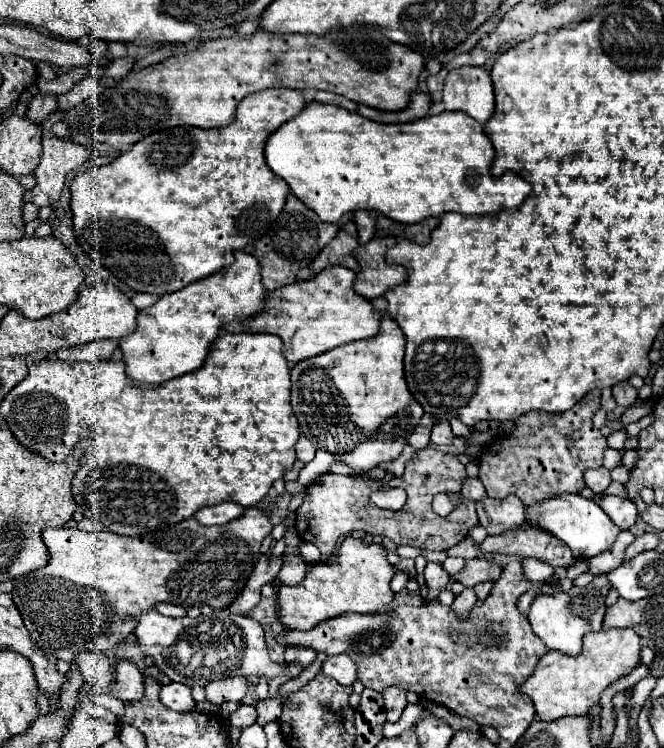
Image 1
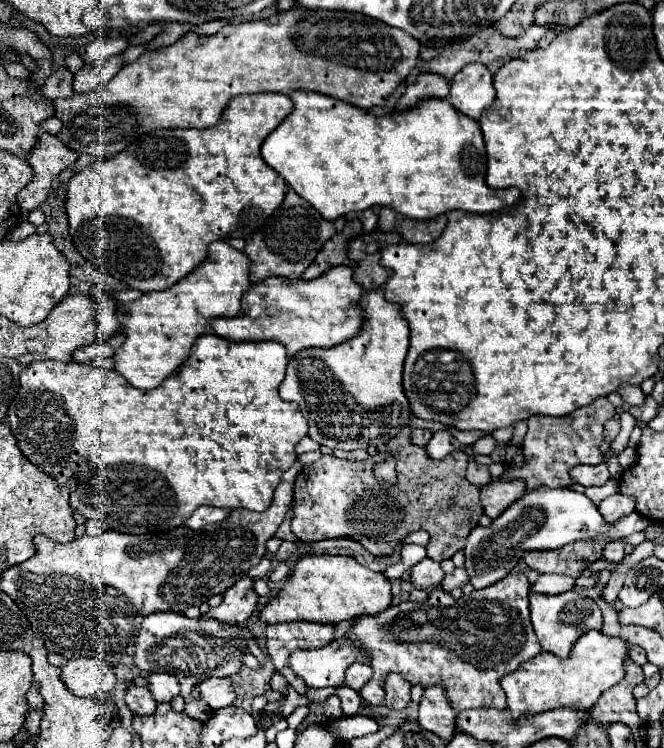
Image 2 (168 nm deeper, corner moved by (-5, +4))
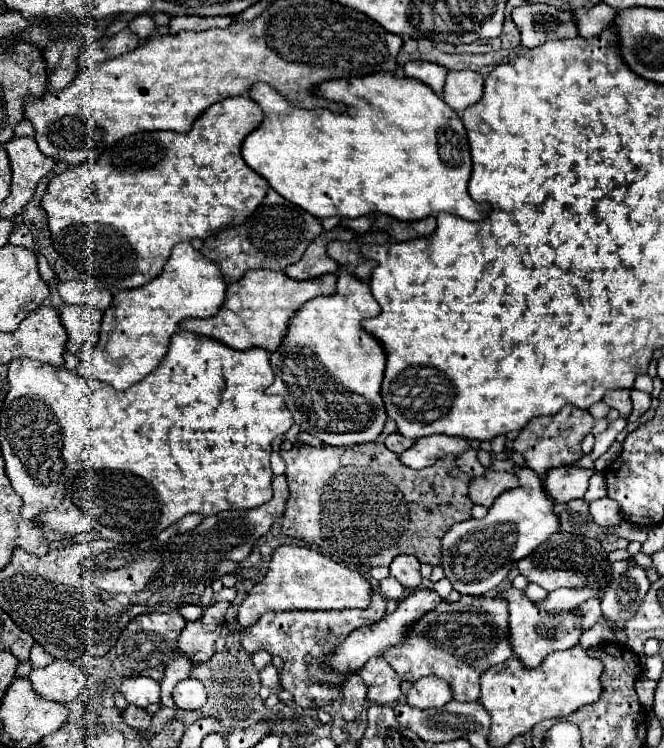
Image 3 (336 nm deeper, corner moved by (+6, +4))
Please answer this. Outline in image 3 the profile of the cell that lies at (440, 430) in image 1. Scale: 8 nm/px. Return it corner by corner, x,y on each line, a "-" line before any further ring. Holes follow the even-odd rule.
429,435
423,439
417,439
411,449
401,453
401,461
411,469
425,469
433,465
443,455
461,455
465,449
471,447
471,441
461,441
461,437
441,437
441,435

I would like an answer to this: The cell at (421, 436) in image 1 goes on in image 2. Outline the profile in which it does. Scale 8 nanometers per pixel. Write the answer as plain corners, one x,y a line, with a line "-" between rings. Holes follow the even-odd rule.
412,429
410,443
418,445
418,447
426,447
426,443
430,441
430,437
432,437
432,431
430,429

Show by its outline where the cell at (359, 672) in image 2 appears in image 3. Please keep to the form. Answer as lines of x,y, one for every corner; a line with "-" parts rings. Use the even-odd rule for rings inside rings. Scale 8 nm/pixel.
351,673
343,683
341,712
347,721
354,722
361,716
366,702
367,686
357,673

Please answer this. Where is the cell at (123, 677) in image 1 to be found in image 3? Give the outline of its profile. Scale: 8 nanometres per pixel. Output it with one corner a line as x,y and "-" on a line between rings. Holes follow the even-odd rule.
135,705
125,707
121,717
123,717
125,723
129,723
133,729
139,729
139,731
143,731
143,729
147,729
151,725
151,715
145,709
137,709

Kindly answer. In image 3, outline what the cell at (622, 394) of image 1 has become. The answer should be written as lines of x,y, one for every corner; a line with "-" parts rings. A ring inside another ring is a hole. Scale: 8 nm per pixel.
609,389
609,393
605,393
603,401
609,407
617,409
621,413
621,417
629,417
629,413
631,413
631,391
629,389
615,389
615,391

